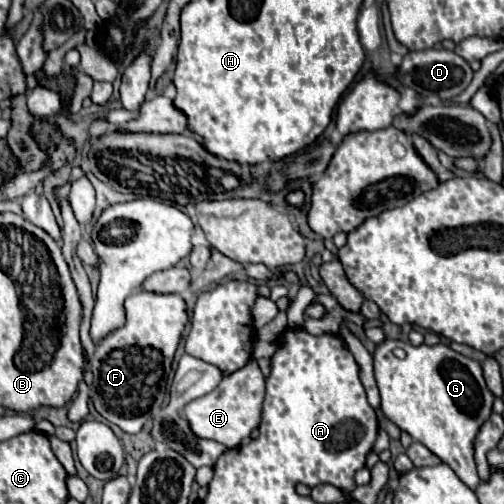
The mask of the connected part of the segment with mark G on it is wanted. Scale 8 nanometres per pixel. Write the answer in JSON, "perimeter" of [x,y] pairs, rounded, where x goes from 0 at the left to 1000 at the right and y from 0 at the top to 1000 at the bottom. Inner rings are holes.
{"perimeter":[[[766,673],[742,700],[742,740],[762,823],[889,919],[929,966],[944,970],[952,946],[940,915],[940,871],[972,831],[980,800],[980,784],[956,744],[956,724],[897,696],[881,681],[821,688],[817,681]],[[782,688],[798,688],[806,712],[790,712],[778,700]]]}

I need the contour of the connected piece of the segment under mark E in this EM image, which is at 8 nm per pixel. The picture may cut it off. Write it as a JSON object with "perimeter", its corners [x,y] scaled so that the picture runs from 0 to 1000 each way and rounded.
{"perimeter":[[[500,712],[484,732],[460,740],[460,748],[444,748],[421,780],[369,800],[361,823],[389,867],[421,871],[460,891],[484,867],[492,867],[504,847],[516,843],[520,792],[524,792],[524,748]]]}

